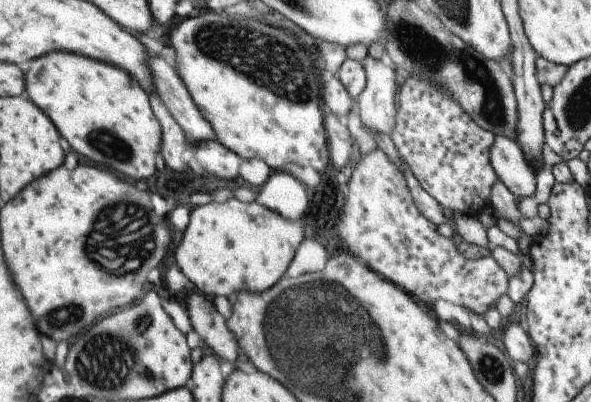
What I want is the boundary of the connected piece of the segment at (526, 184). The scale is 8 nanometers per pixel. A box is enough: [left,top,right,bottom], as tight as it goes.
[493,135,536,199]

